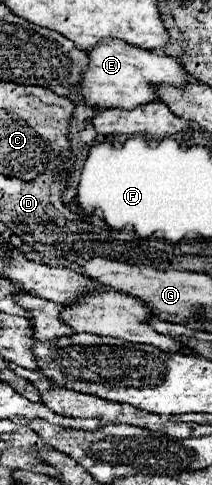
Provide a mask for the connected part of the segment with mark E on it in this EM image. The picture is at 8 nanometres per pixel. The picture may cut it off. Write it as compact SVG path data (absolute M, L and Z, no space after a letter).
M105 40L97 48L89 52L89 70L83 74L81 86L89 88L89 94L85 96L85 104L97 106L97 108L137 108L139 104L157 100L157 88L161 84L171 84L175 88L185 88L195 78L183 68L183 64L177 58L171 56L159 56L151 50L135 48L131 44L125 44L123 40Z

